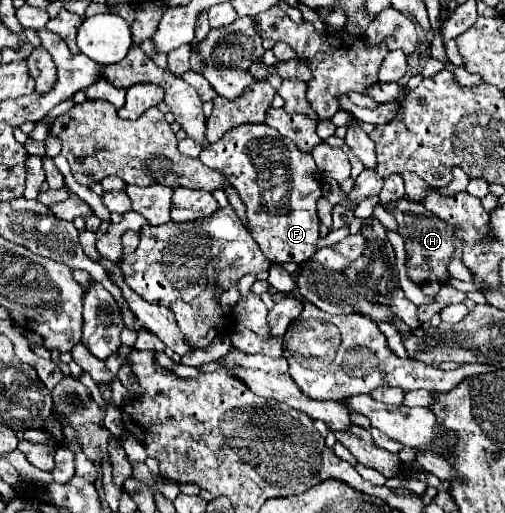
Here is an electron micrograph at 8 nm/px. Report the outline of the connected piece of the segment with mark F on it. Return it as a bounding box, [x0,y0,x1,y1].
[201,123,321,263]

